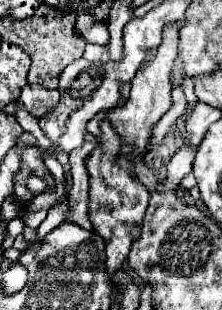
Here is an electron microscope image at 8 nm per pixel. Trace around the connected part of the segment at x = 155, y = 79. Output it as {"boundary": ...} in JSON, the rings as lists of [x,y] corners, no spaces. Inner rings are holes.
{"boundary":[[[173,21],[163,27],[163,43],[157,47],[157,55],[141,65],[141,69],[135,73],[131,81],[131,93],[123,107],[115,107],[109,111],[101,111],[97,117],[89,121],[89,133],[101,135],[101,121],[109,121],[117,135],[121,137],[121,151],[117,153],[117,165],[121,169],[127,169],[135,177],[135,159],[143,159],[149,151],[149,141],[153,135],[153,127],[157,121],[169,111],[171,107],[171,69],[177,59],[177,41],[179,41],[179,29],[183,27],[183,21]]]}

